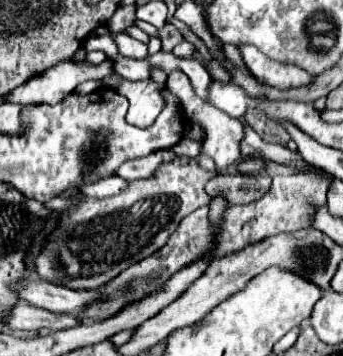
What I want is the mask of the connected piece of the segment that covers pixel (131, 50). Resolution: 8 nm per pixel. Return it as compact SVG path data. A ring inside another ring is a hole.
M107 25L101 29L101 33L95 33L95 35L111 35L113 41L117 43L117 49L121 51L123 57L131 57L131 59L147 59L149 57L149 51L147 51L147 45L129 37L127 33L113 33Z

